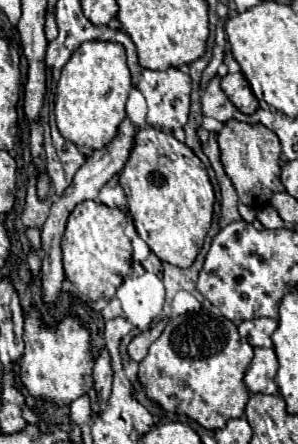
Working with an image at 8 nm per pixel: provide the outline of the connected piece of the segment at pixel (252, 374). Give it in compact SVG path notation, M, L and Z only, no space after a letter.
M254 349L254 359L246 371L246 385L252 393L266 393L276 395L278 387L274 383L274 375L278 371L278 359L274 349Z

